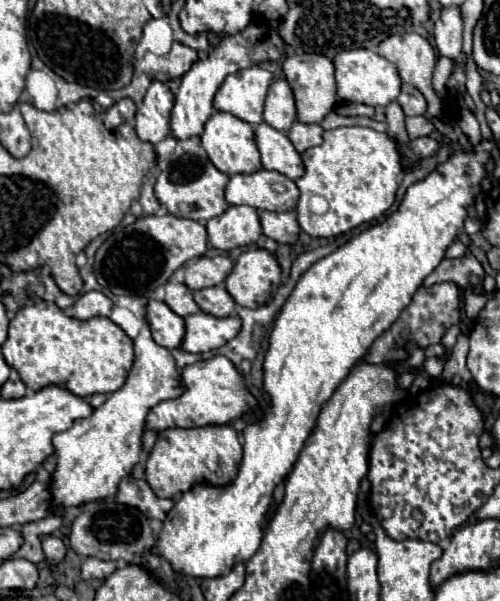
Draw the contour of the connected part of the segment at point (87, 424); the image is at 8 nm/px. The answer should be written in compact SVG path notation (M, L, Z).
M144 324L138 338L134 340L134 366L128 372L126 384L116 390L114 394L108 396L108 400L94 410L92 416L88 418L80 418L72 424L72 428L60 432L54 436L54 446L56 446L56 472L52 474L54 478L54 502L58 502L58 510L56 512L64 512L70 506L80 506L86 502L94 502L100 498L108 498L114 496L118 490L118 482L132 472L134 464L138 462L138 456L142 452L142 434L146 432L146 416L148 412L164 400L174 400L178 396L182 396L186 392L186 386L182 382L180 376L180 368L176 366L176 360L172 356L172 352L168 348L158 346L152 340L150 334L150 326Z

